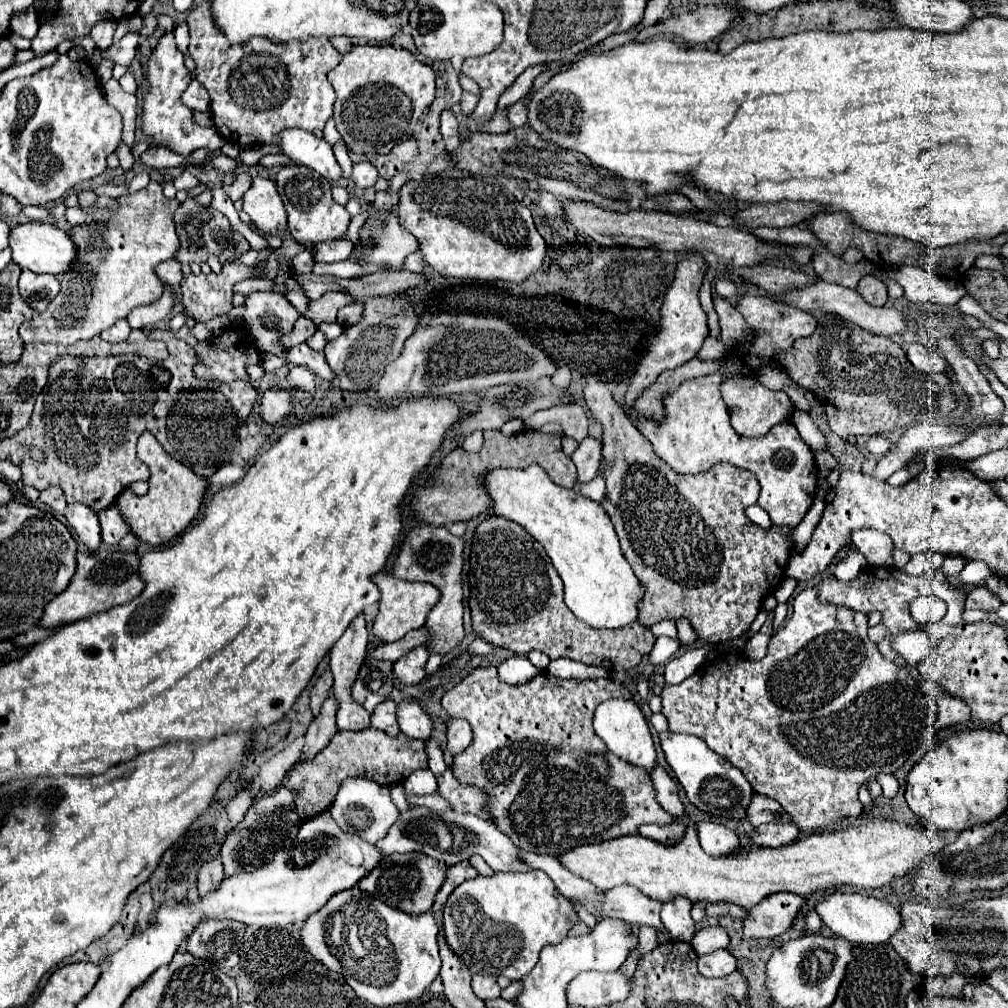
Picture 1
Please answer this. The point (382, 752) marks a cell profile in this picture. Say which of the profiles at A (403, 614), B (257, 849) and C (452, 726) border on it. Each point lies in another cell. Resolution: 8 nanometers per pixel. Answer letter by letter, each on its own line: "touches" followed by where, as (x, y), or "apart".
A: apart
B: touches (293, 800)
C: apart

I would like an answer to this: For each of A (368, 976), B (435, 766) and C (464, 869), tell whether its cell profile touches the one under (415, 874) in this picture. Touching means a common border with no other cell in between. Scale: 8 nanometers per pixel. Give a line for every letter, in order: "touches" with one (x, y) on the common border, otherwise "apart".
A: touches (389, 905)
B: apart
C: touches (439, 889)

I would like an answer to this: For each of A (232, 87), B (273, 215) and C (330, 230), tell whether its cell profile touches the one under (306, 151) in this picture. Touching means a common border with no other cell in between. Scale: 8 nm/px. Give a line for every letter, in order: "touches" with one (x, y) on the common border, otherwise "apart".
A: touches (290, 128)
B: apart
C: touches (323, 176)

